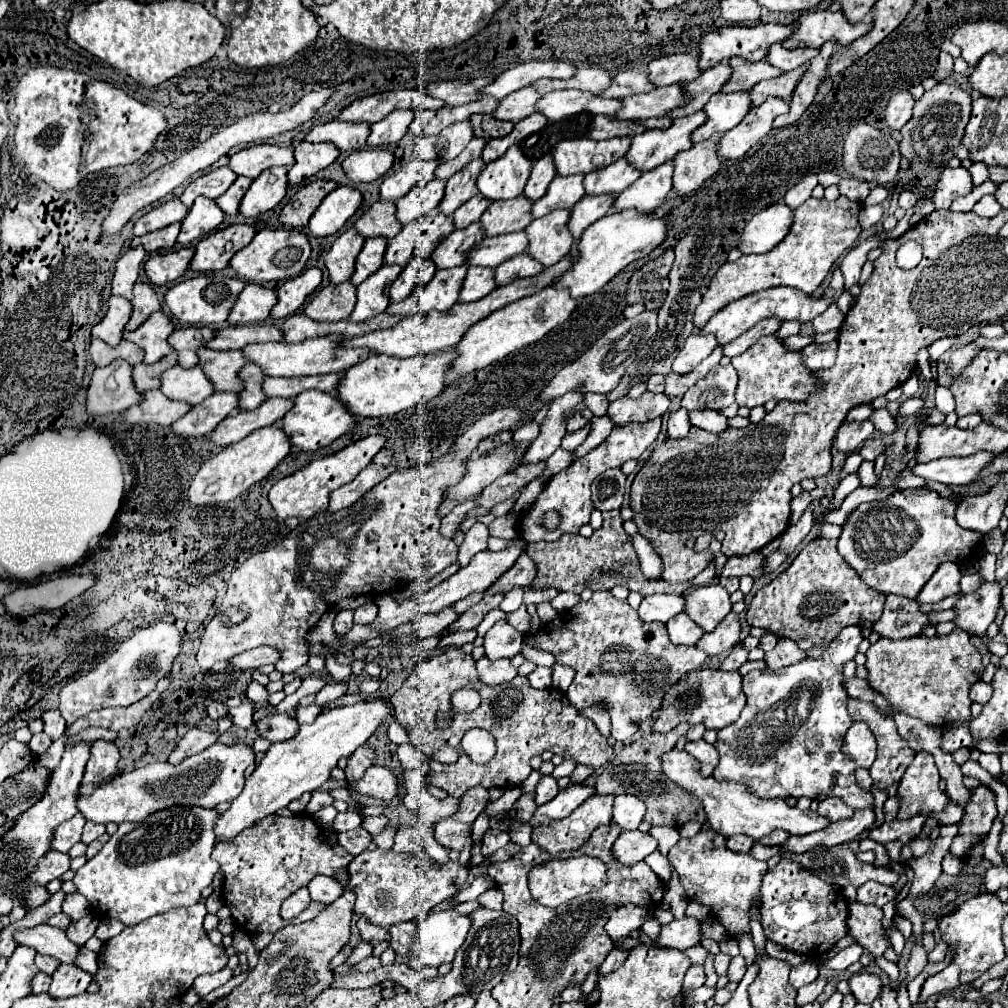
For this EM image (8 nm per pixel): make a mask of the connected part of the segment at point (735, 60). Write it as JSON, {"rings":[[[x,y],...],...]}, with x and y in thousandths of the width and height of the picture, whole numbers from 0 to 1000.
{"rings":[[[726,57],[724,64],[728,68],[728,74],[726,74],[724,82],[720,82],[720,86],[716,88],[716,90],[724,90],[724,92],[726,90],[738,90],[738,88],[742,90],[754,80],[768,78],[768,76],[776,74],[776,68],[766,66],[760,59],[746,63],[746,61],[736,59],[736,57]]]}

